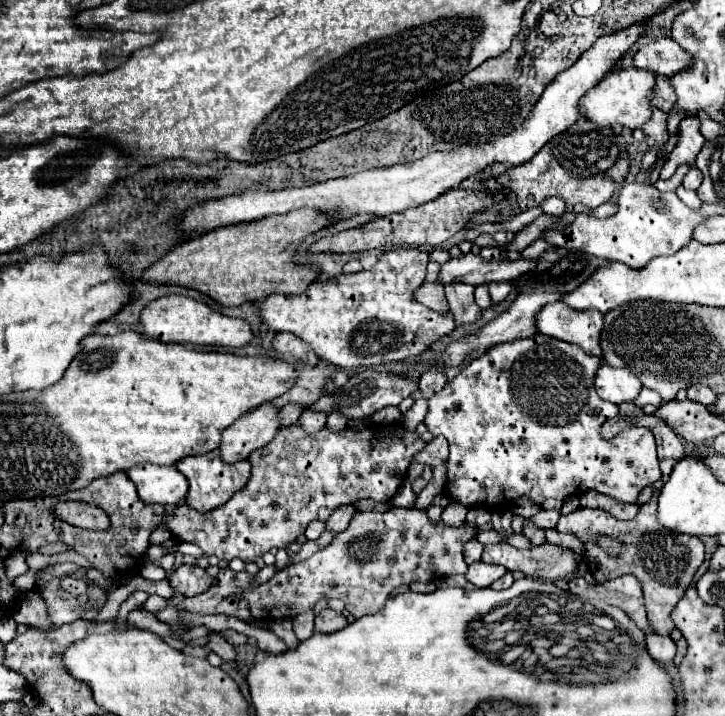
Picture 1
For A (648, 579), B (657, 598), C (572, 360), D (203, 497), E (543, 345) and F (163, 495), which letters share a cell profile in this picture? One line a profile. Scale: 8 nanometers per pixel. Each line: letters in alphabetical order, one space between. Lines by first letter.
A B
C E
D
F

